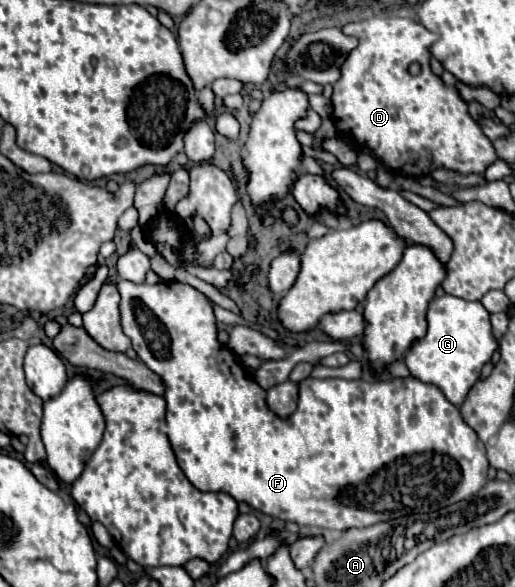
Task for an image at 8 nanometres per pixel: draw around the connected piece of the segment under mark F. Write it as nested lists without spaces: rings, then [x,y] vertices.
[[[128,280],[118,282],[118,292],[122,296],[120,300],[120,314],[122,314],[122,328],[124,334],[132,340],[132,348],[136,350],[138,358],[162,378],[164,384],[164,400],[166,400],[166,424],[168,424],[168,440],[174,448],[178,466],[190,480],[190,484],[202,492],[226,492],[230,494],[236,502],[246,502],[250,508],[280,518],[280,520],[290,520],[296,522],[298,526],[308,526],[308,528],[324,528],[324,530],[336,530],[344,532],[350,528],[366,528],[378,522],[388,522],[396,520],[402,516],[410,514],[426,514],[444,506],[450,506],[454,502],[464,500],[466,496],[476,494],[484,484],[486,484],[486,472],[488,472],[488,460],[486,460],[486,450],[484,444],[480,442],[478,434],[464,422],[460,416],[460,410],[452,406],[442,392],[432,386],[424,384],[412,376],[408,378],[394,378],[394,380],[344,380],[344,378],[306,378],[300,382],[300,400],[298,400],[298,410],[288,416],[280,418],[266,406],[266,396],[264,388],[250,378],[248,370],[240,362],[240,358],[228,350],[228,346],[218,342],[218,326],[216,326],[216,316],[212,302],[192,288],[190,284],[182,282],[168,282],[168,284],[130,284]]]

